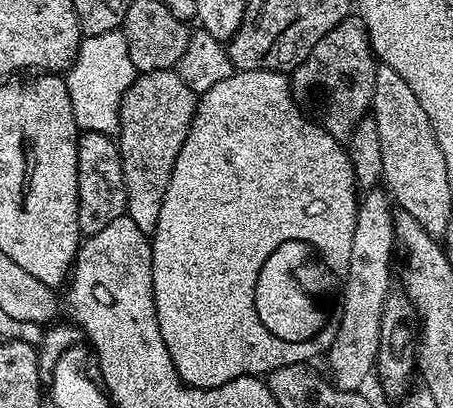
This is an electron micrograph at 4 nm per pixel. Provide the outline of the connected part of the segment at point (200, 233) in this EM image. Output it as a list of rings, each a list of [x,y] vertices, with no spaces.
[[[235,70],[225,80],[221,80],[221,84],[209,88],[209,92],[205,92],[198,99],[189,136],[177,156],[177,164],[173,164],[173,176],[165,192],[165,204],[161,204],[161,220],[157,220],[157,228],[151,238],[153,292],[157,308],[157,324],[161,328],[161,340],[165,340],[165,348],[169,348],[169,356],[179,372],[179,379],[189,386],[208,390],[229,380],[248,376],[266,376],[277,368],[285,368],[289,364],[298,362],[307,364],[315,358],[311,346],[283,346],[283,341],[271,338],[268,329],[264,329],[264,325],[258,320],[257,310],[254,308],[256,288],[253,275],[258,271],[259,263],[264,261],[265,252],[281,236],[314,240],[315,245],[322,247],[325,257],[331,258],[331,263],[335,266],[339,266],[343,258],[349,258],[353,244],[355,213],[359,211],[353,164],[349,160],[344,143],[333,137],[328,130],[323,129],[318,122],[309,118],[307,122],[306,117],[308,118],[308,115],[304,113],[300,103],[296,102],[294,94],[291,93],[288,75],[277,70]]]

